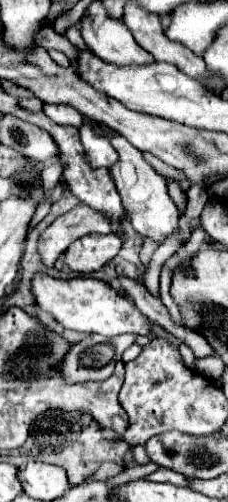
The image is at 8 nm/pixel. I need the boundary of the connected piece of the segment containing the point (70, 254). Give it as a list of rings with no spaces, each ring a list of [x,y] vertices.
[[[88,234],[70,244],[64,254],[64,264],[70,272],[92,274],[106,266],[122,248],[122,242],[114,234]]]

